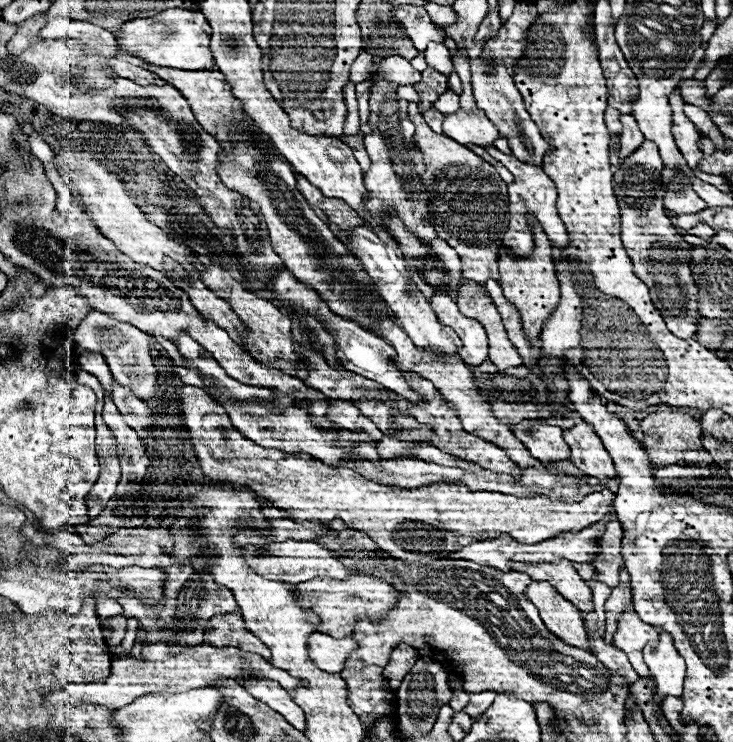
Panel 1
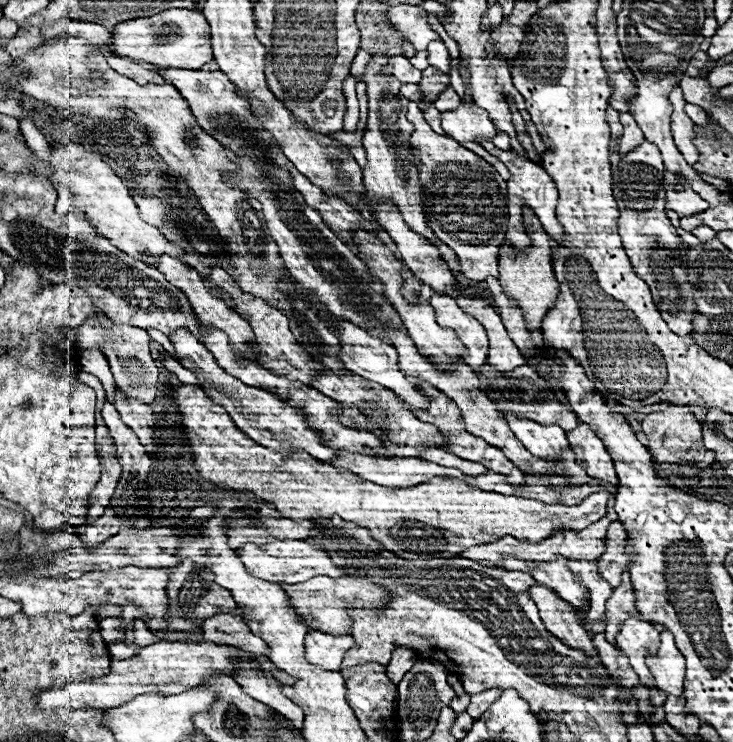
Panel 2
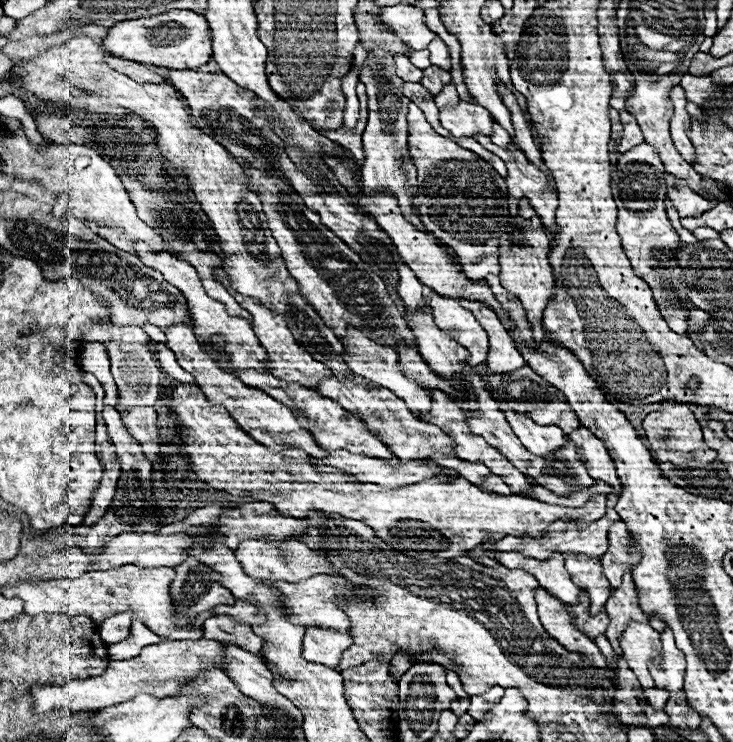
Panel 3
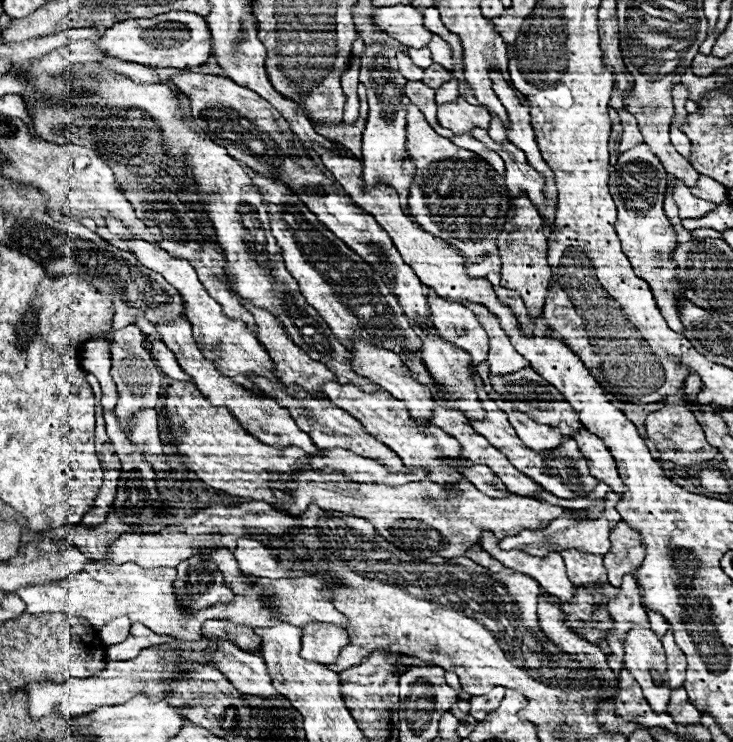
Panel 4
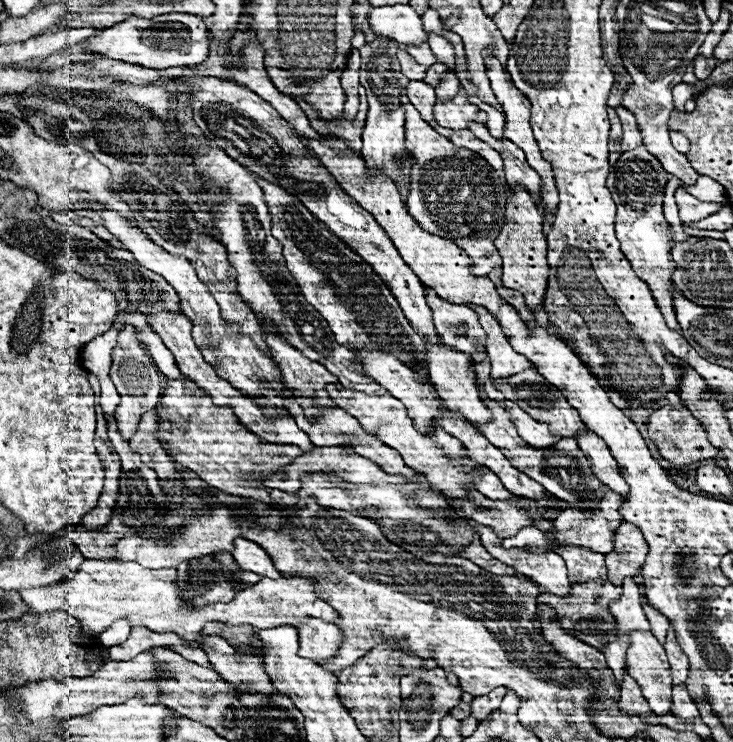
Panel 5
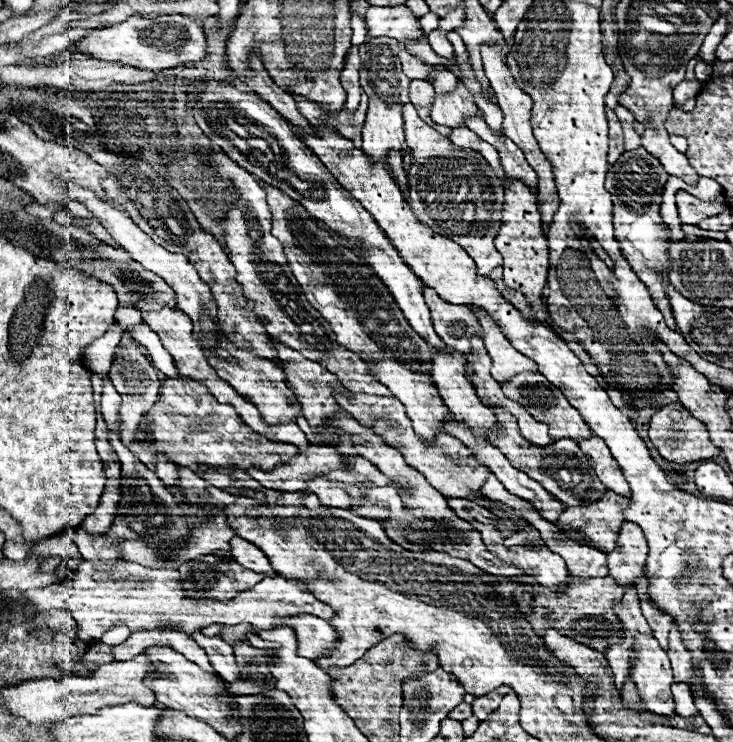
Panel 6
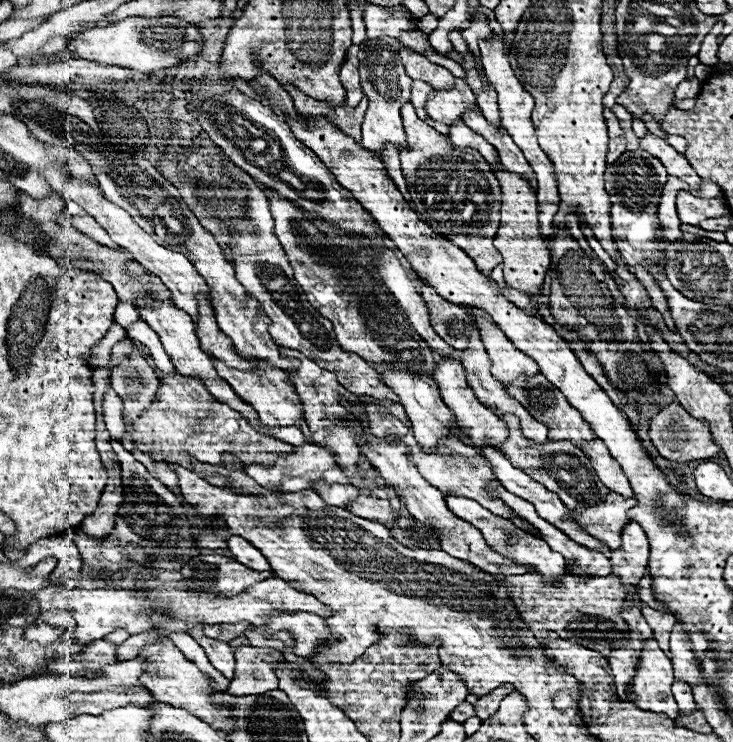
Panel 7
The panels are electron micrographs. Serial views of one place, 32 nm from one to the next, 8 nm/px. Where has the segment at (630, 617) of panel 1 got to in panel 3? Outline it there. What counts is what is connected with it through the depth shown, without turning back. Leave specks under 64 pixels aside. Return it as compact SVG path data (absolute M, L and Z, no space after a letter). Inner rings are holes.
M630 620L620 636L620 648L624 652L624 658L628 660L628 666L638 676L648 702L656 710L662 710L668 700L668 694L662 692L662 688L654 688L654 680L648 670L650 668L648 662L658 660L660 656L660 650L662 650L660 634L650 624Z

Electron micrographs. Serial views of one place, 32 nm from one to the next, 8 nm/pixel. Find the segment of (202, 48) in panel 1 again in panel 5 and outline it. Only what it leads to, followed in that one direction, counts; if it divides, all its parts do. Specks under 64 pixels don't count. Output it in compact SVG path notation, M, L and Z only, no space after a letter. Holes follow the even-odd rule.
M170 12L170 14L154 16L152 20L132 16L110 28L98 30L96 36L88 38L88 46L104 58L162 70L162 68L196 66L196 64L204 62L208 58L210 36L208 36L208 28L204 26L204 20L200 16Z

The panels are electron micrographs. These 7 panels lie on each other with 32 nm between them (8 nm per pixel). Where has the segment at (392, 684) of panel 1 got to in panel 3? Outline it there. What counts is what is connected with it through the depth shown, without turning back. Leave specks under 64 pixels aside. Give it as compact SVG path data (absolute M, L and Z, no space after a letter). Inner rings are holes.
M398 650L394 656L392 656L392 660L390 660L390 676L398 682L400 678L402 678L402 674L406 672L406 670L410 670L410 666L412 666L412 654L408 654L408 652L402 652L402 650Z

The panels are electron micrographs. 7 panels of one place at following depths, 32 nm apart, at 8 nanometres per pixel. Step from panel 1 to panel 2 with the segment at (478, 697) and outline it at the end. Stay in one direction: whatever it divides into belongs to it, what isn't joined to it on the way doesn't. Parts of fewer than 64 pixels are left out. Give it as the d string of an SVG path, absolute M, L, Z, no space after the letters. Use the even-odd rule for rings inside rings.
M486 690L486 692L482 692L482 694L474 694L472 696L472 700L470 700L470 704L468 704L468 708L466 708L466 712L474 718L474 720L478 720L478 716L482 716L482 712L486 712L486 708L490 708L490 704L498 698L502 694L502 690Z

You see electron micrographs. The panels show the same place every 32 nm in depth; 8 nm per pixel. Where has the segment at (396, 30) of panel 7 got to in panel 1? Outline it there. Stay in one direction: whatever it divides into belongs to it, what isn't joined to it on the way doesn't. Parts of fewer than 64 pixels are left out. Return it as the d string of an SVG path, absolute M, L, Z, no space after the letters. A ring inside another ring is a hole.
M400 6L398 10L394 10L394 18L404 26L406 36L414 42L414 48L420 52L426 50L430 42L444 42L442 30L430 22L430 16L422 6Z

